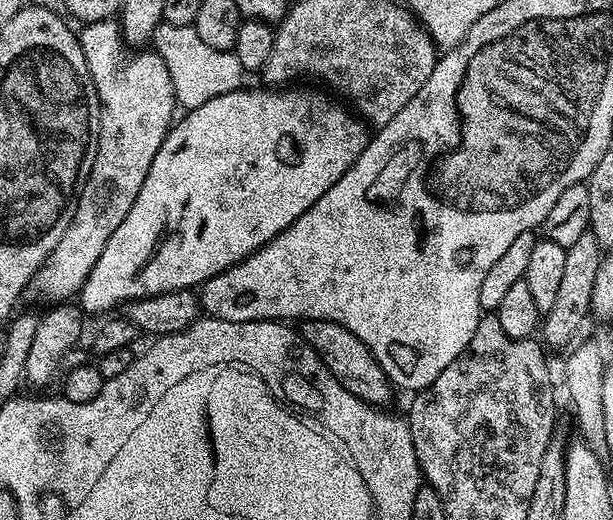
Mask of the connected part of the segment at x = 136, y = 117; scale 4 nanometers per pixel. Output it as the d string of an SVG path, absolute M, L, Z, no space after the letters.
M112 19L89 22L82 29L79 32L81 50L84 51L85 62L88 63L88 71L92 75L99 102L97 153L84 191L78 200L72 223L68 225L68 230L61 236L48 259L27 286L27 298L48 301L47 303L65 302L81 292L83 283L87 281L92 267L100 259L108 239L123 222L128 211L132 211L132 203L136 203L136 195L140 195L140 187L144 187L148 167L152 167L152 159L156 159L156 151L160 151L166 134L170 132L172 122L175 120L176 98L172 87L172 75L168 75L168 67L164 67L164 59L160 59L158 53L138 51L135 52L138 53L135 57L126 60L127 50L122 40L121 26Z

